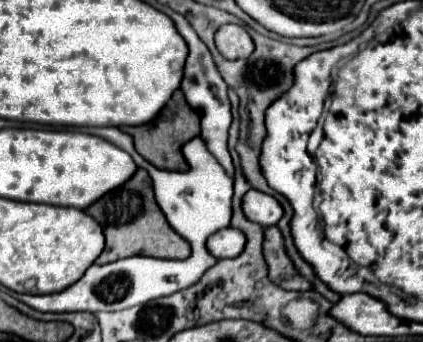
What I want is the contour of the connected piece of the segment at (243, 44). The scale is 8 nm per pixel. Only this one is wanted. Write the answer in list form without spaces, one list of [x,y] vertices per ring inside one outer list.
[[[237,24],[219,26],[219,30],[215,32],[215,46],[227,60],[247,58],[255,48],[249,34]]]

